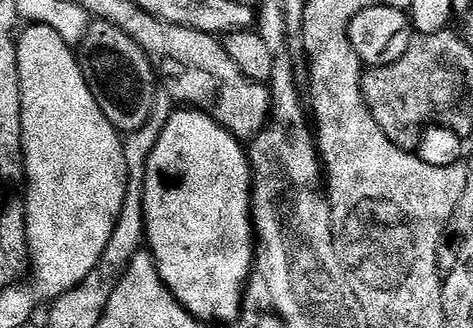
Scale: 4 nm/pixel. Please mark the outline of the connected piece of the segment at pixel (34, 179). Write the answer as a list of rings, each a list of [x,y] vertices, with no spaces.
[[[28,24],[19,33],[16,41],[18,50],[18,78],[22,86],[22,146],[24,147],[24,180],[28,184],[28,196],[26,195],[26,230],[30,238],[30,258],[32,267],[30,269],[30,281],[32,280],[32,292],[40,300],[51,302],[58,299],[62,294],[74,290],[98,266],[110,238],[114,234],[114,226],[118,226],[118,214],[122,214],[122,206],[126,202],[126,186],[128,185],[128,167],[124,157],[124,140],[121,133],[116,131],[102,114],[90,86],[80,69],[80,61],[73,45],[68,44],[62,38],[58,38],[55,30],[45,24]]]

